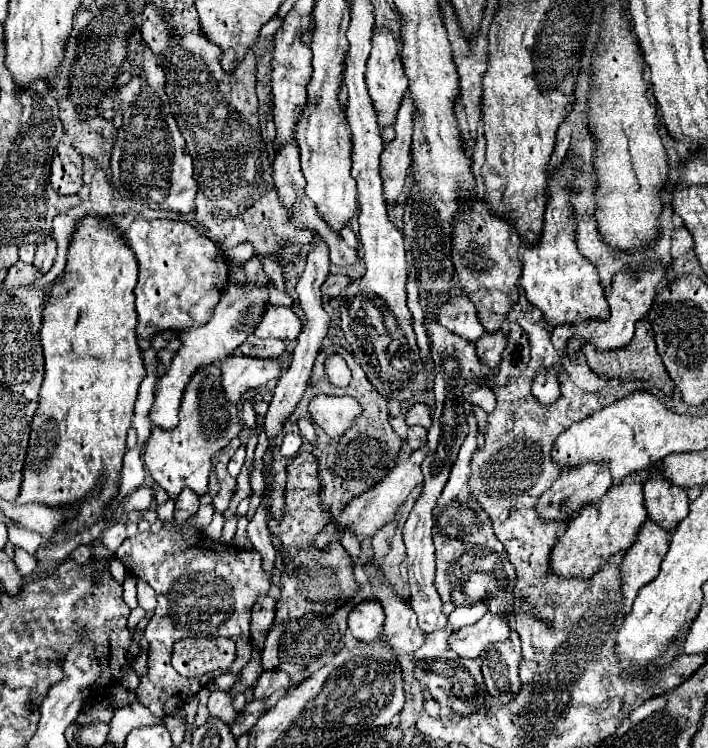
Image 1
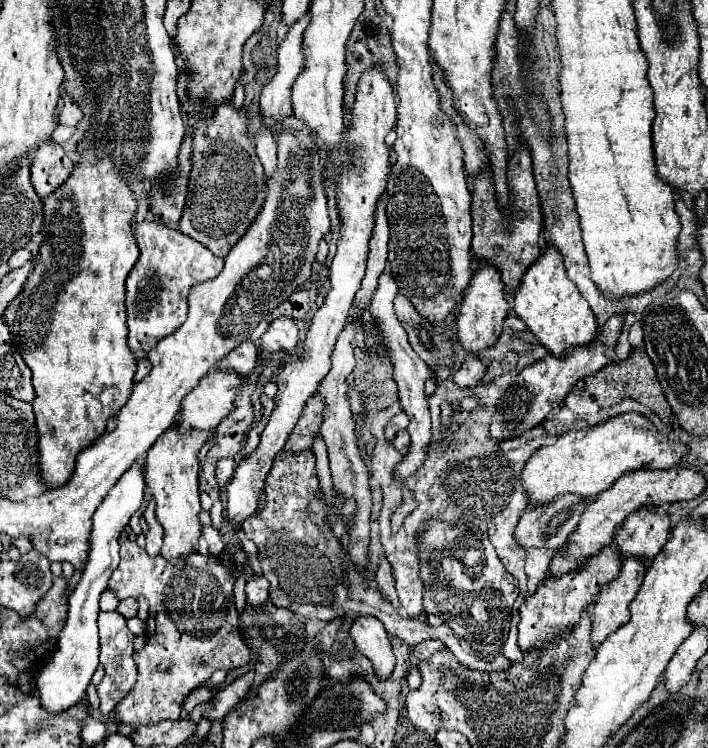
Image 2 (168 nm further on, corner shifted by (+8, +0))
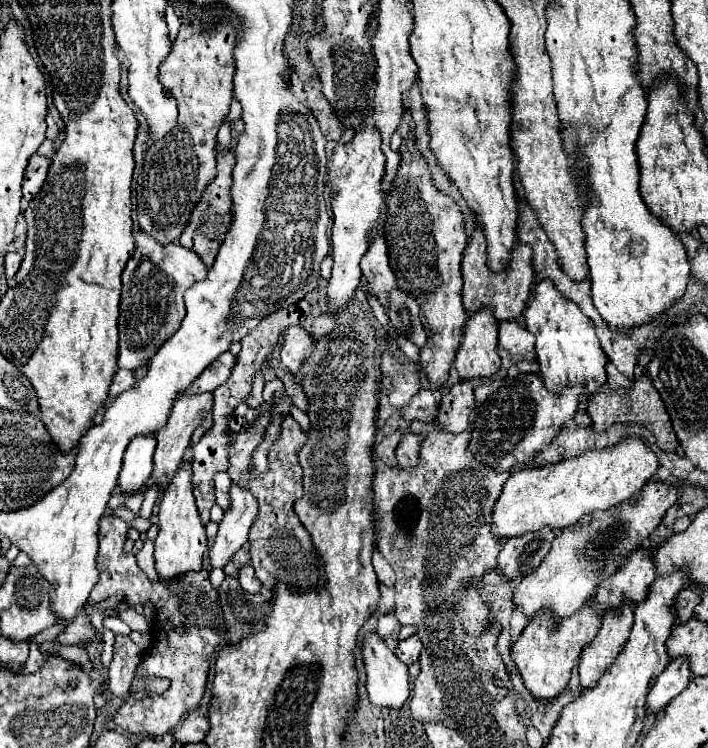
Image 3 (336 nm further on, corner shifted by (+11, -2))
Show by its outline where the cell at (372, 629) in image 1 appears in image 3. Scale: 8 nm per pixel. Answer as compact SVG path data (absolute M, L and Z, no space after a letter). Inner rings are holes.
M369 635L365 639L363 661L369 701L375 707L401 709L411 695L407 665L397 659L379 635Z

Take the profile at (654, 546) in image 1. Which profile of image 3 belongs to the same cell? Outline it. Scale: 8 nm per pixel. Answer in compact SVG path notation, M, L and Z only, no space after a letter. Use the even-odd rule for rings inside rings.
M625 603L621 611L609 611L603 617L603 625L579 663L579 679L583 689L593 689L603 673L615 663L633 627L631 603Z

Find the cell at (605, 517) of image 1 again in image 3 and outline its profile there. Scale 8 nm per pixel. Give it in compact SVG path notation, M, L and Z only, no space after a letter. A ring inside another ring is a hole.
M589 601L577 615L565 619L565 623L561 623L561 627L557 627L555 633L549 631L549 623L545 623L545 619L533 619L533 623L529 623L523 629L523 633L511 649L511 657L533 699L537 699L539 703L549 703L567 689L571 671L575 665L579 665L583 647L595 639L601 621L603 617L593 615L593 605Z

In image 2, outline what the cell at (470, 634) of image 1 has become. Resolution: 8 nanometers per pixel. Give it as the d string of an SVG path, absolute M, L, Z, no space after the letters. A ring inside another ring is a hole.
M428 639L428 641L422 641L422 643L418 643L416 647L414 647L414 655L418 657L418 659L430 659L434 653L440 653L440 651L444 651L446 649L446 645L442 643L442 641L438 641L438 639Z

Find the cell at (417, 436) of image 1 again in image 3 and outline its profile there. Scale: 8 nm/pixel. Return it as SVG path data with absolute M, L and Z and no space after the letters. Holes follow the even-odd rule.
M413 433L403 435L399 447L397 447L397 461L401 467L417 467L417 457L421 449L421 439Z

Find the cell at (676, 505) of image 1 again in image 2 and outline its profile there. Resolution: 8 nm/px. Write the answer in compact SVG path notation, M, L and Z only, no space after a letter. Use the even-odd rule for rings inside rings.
M640 507L624 519L624 525L616 531L616 543L622 557L640 557L650 561L668 541L670 517L662 507Z

